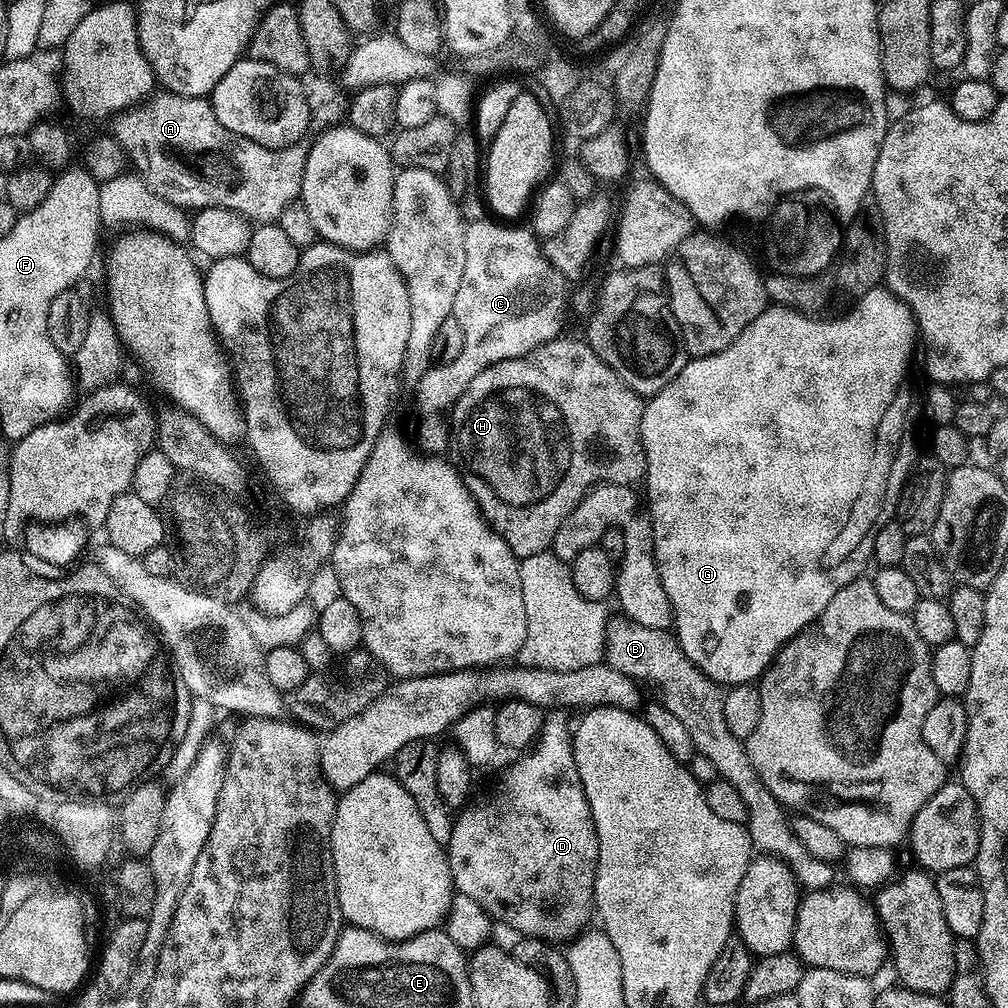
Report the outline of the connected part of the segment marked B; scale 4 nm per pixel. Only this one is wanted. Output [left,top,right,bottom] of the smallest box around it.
[603,614,833,892]

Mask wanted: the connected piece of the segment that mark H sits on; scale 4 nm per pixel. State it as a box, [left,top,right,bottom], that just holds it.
[450,339,645,558]

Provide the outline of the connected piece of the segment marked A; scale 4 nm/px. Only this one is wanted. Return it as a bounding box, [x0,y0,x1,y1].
[114,90,308,224]

